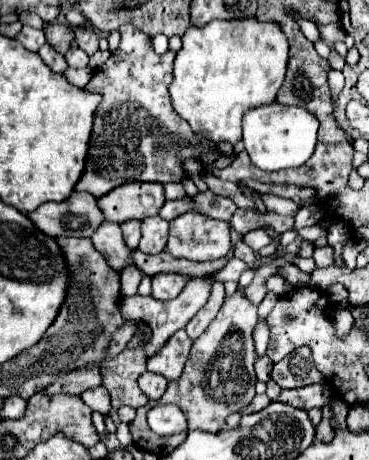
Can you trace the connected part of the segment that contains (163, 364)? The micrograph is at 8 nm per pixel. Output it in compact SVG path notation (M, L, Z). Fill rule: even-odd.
M186 330L176 332L176 336L168 340L168 346L164 346L156 356L152 356L152 360L148 360L148 370L162 374L166 380L178 380L188 360L190 348L192 340L188 338Z

